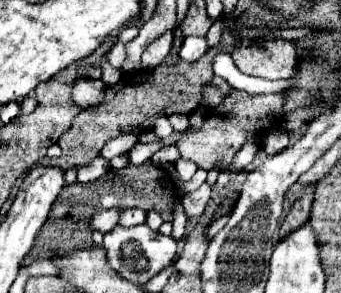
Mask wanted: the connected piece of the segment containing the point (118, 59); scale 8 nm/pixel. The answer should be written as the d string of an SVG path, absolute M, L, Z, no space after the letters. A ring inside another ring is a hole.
M118 41L118 43L110 49L110 53L106 55L106 59L108 59L108 63L110 63L114 69L122 69L122 65L124 65L124 43Z

